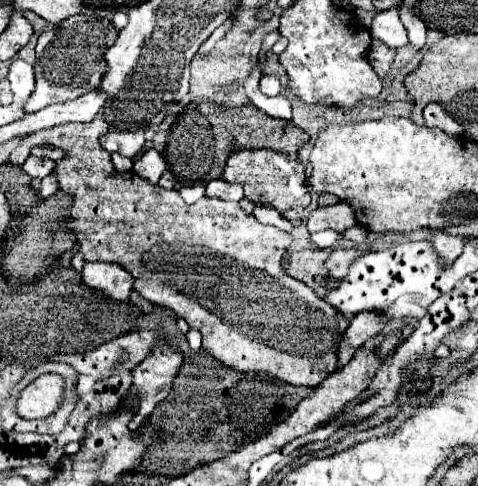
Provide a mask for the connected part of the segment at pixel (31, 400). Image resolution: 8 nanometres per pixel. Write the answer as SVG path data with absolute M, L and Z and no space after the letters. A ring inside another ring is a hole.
M57 373L39 375L31 385L21 391L17 413L25 419L41 419L53 415L63 401L65 379Z

